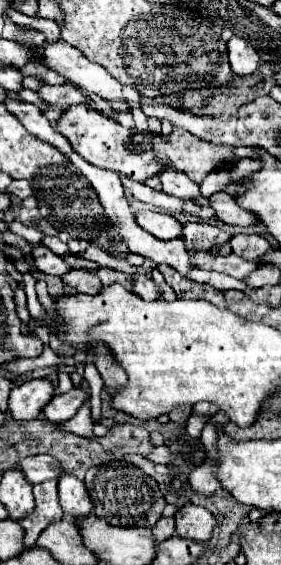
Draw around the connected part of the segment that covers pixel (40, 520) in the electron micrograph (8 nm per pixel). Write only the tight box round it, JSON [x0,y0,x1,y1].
[21,479,63,547]

